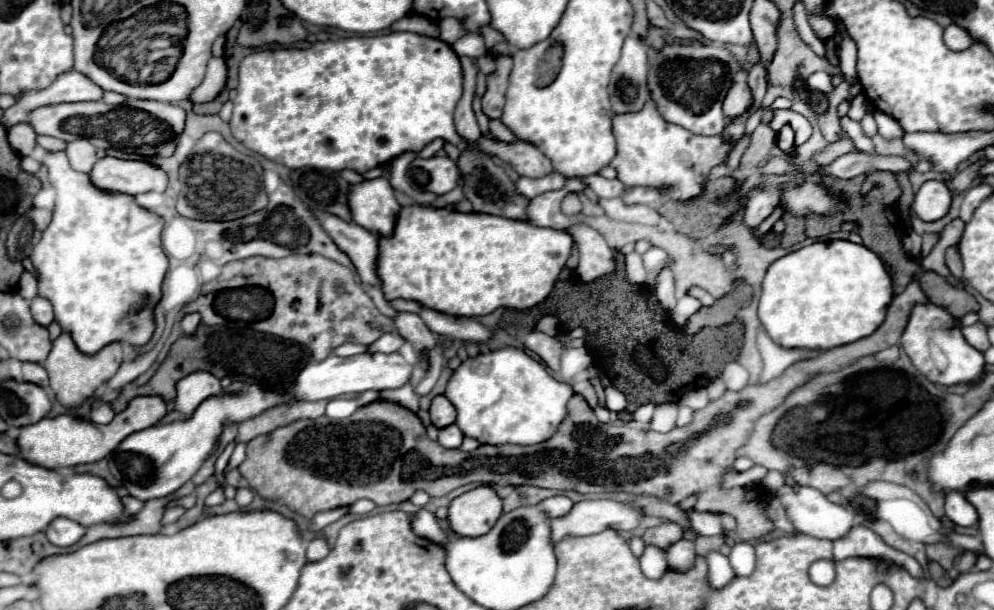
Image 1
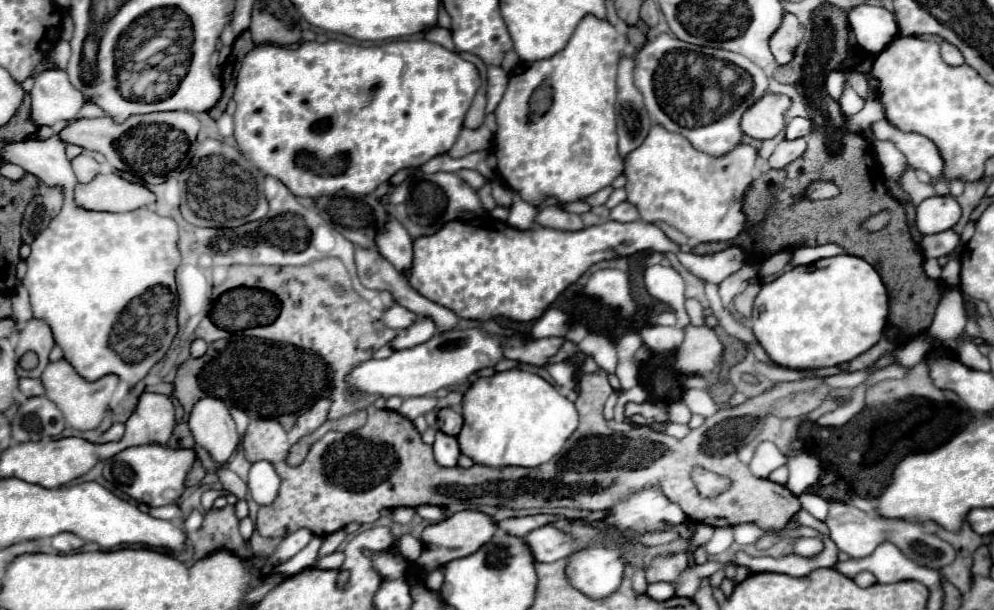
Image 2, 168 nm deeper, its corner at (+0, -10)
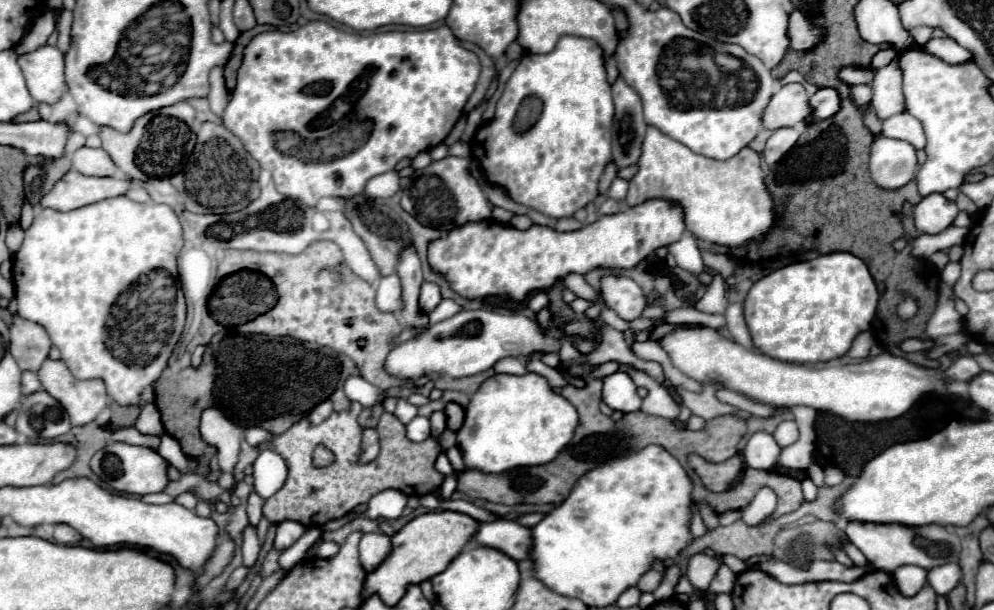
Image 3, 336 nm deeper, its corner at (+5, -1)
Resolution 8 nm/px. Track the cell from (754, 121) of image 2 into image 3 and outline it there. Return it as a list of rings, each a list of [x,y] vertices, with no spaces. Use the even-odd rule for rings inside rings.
[[[799,83],[783,85],[769,101],[763,111],[763,127],[765,129],[781,129],[801,125],[809,117],[809,97]]]

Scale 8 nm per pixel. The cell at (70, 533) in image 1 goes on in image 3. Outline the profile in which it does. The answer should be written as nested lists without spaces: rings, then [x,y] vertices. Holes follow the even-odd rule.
[[[55,525],[55,533],[53,533],[55,541],[61,545],[75,545],[77,541],[81,541],[83,537],[69,525]]]

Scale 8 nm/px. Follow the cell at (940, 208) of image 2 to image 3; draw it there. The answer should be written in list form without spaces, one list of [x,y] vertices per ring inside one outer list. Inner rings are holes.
[[[931,193],[931,195],[923,197],[913,209],[915,227],[921,233],[933,235],[933,233],[947,229],[953,223],[953,219],[957,217],[957,213],[959,213],[959,209],[957,209],[955,201],[949,201],[941,193]]]

